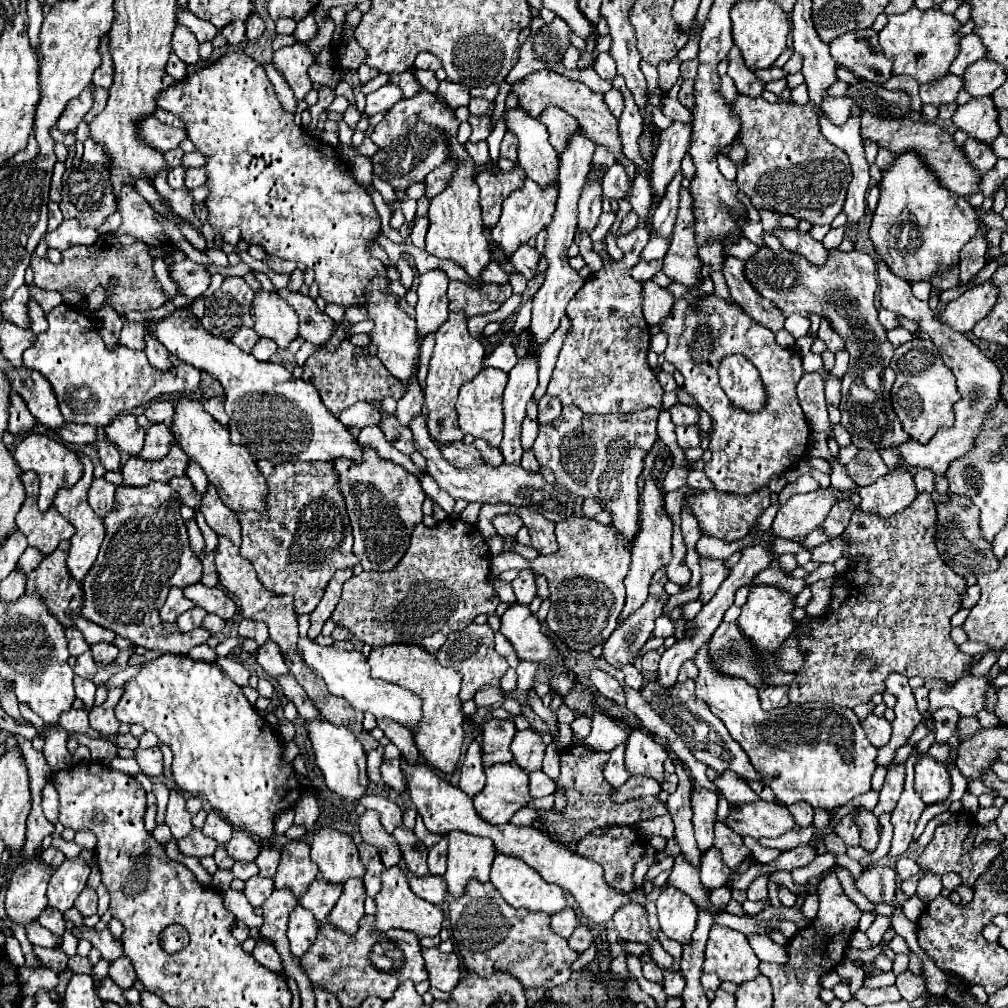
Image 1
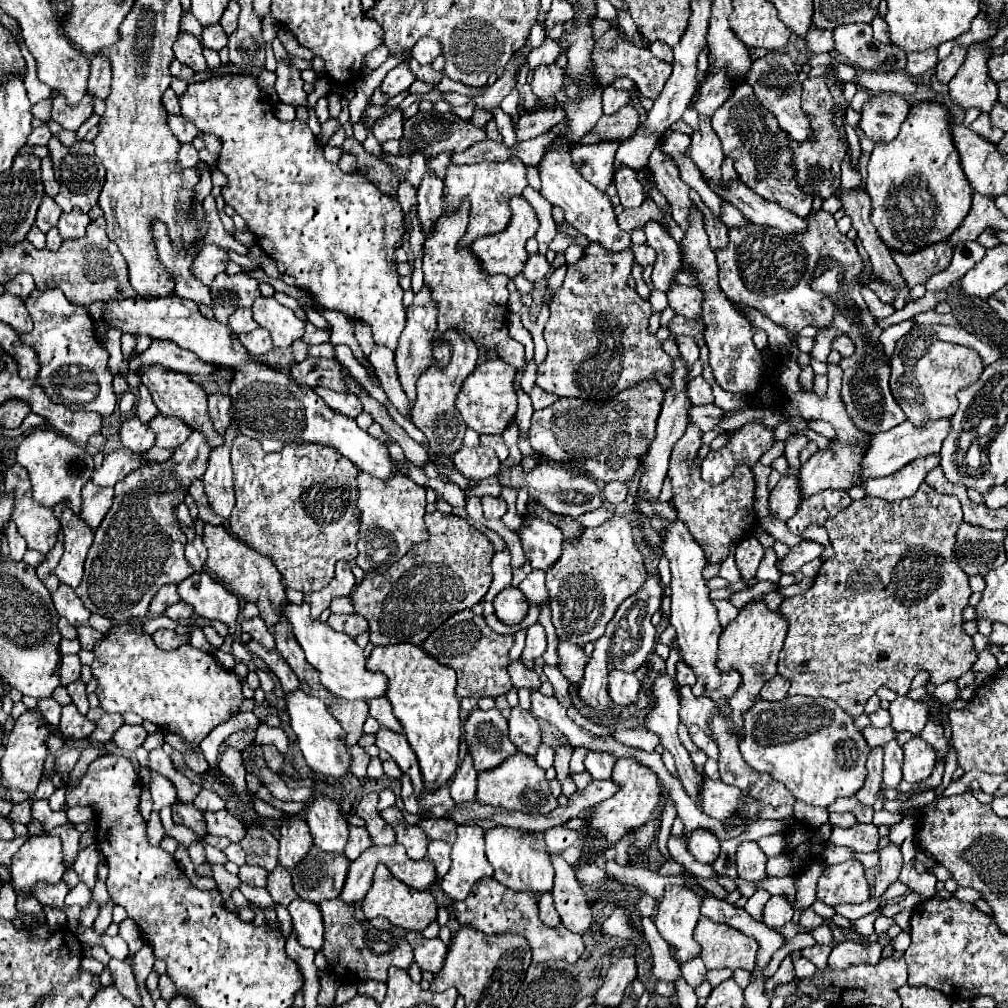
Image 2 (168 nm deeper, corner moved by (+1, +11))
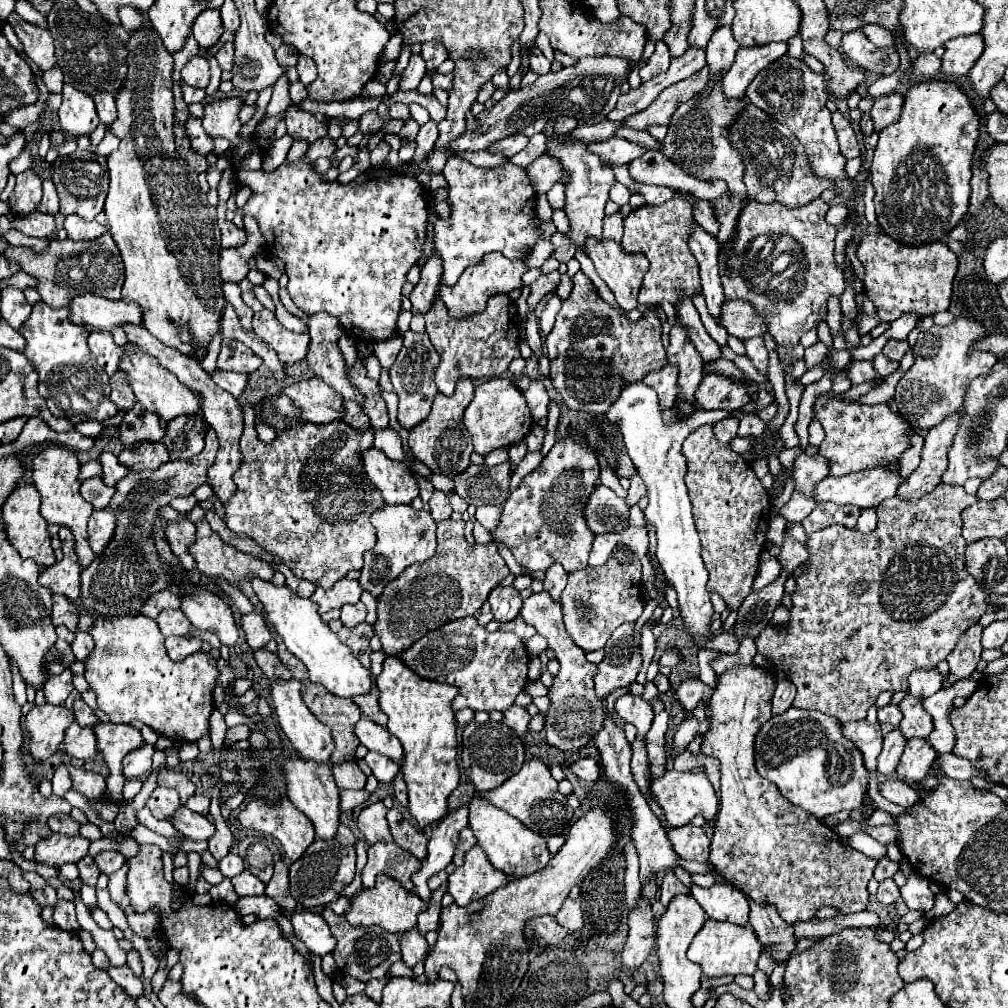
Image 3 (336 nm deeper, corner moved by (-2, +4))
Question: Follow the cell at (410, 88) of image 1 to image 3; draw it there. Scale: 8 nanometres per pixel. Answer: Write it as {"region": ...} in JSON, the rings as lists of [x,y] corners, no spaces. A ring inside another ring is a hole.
{"region":[[[432,72],[432,84],[434,84],[436,88],[450,90],[450,88],[452,88],[452,74],[440,74],[440,72]]]}

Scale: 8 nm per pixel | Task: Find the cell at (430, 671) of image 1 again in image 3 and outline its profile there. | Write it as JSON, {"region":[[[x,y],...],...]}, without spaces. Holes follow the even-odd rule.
{"region":[[[388,656],[382,664],[382,672],[376,678],[376,686],[380,690],[380,708],[388,714],[388,730],[402,742],[404,746],[404,780],[408,784],[408,812],[412,818],[418,820],[418,824],[424,828],[442,816],[446,816],[446,798],[450,792],[458,786],[460,770],[458,770],[458,740],[456,740],[456,720],[452,710],[452,700],[458,696],[456,686],[452,684],[436,684],[434,680],[424,680],[422,676],[416,676],[410,668],[404,668],[404,662],[396,656]]]}

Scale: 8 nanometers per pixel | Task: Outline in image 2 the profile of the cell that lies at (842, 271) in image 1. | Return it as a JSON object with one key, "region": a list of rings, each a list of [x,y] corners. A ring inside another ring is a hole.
{"region":[[[823,209],[811,211],[807,215],[807,229],[801,233],[781,233],[779,229],[763,225],[731,227],[727,247],[715,251],[715,255],[719,265],[719,287],[727,293],[731,301],[739,301],[747,307],[761,311],[775,325],[785,327],[787,333],[799,333],[807,325],[835,325],[837,329],[847,331],[847,335],[857,345],[857,353],[841,361],[843,369],[841,397],[851,421],[861,431],[875,435],[881,431],[889,431],[907,419],[889,389],[891,367],[883,363],[885,355],[883,355],[883,345],[879,343],[881,329],[875,325],[875,317],[869,313],[861,297],[863,261],[855,249],[855,243],[839,233],[833,215],[825,213]]]}

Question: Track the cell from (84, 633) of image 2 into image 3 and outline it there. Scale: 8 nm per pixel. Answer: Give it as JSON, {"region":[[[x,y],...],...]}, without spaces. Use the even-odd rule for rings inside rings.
{"region":[[[76,632],[76,640],[72,642],[72,652],[76,660],[86,660],[94,648],[94,640],[88,632]]]}

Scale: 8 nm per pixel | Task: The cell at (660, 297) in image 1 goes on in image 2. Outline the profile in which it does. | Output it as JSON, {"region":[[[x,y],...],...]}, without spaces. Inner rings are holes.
{"region":[[[673,285],[673,289],[667,293],[669,307],[677,311],[677,315],[683,315],[687,319],[701,319],[703,317],[703,293],[699,289]]]}

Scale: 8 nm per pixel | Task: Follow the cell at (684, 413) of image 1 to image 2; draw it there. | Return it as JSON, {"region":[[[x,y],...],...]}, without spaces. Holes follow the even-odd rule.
{"region":[[[695,405],[695,407],[689,411],[691,423],[699,425],[703,431],[713,431],[723,417],[725,417],[725,411],[719,409],[717,405],[703,405],[703,407],[697,407],[697,405]]]}

